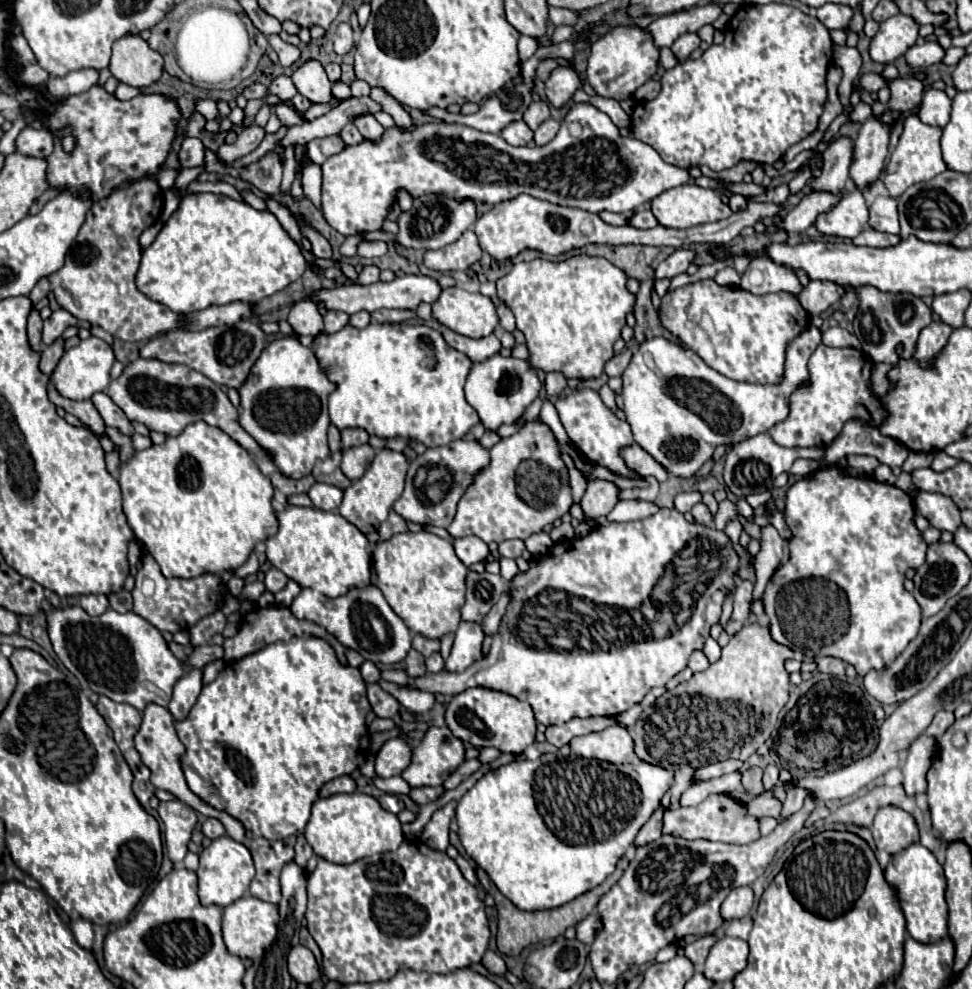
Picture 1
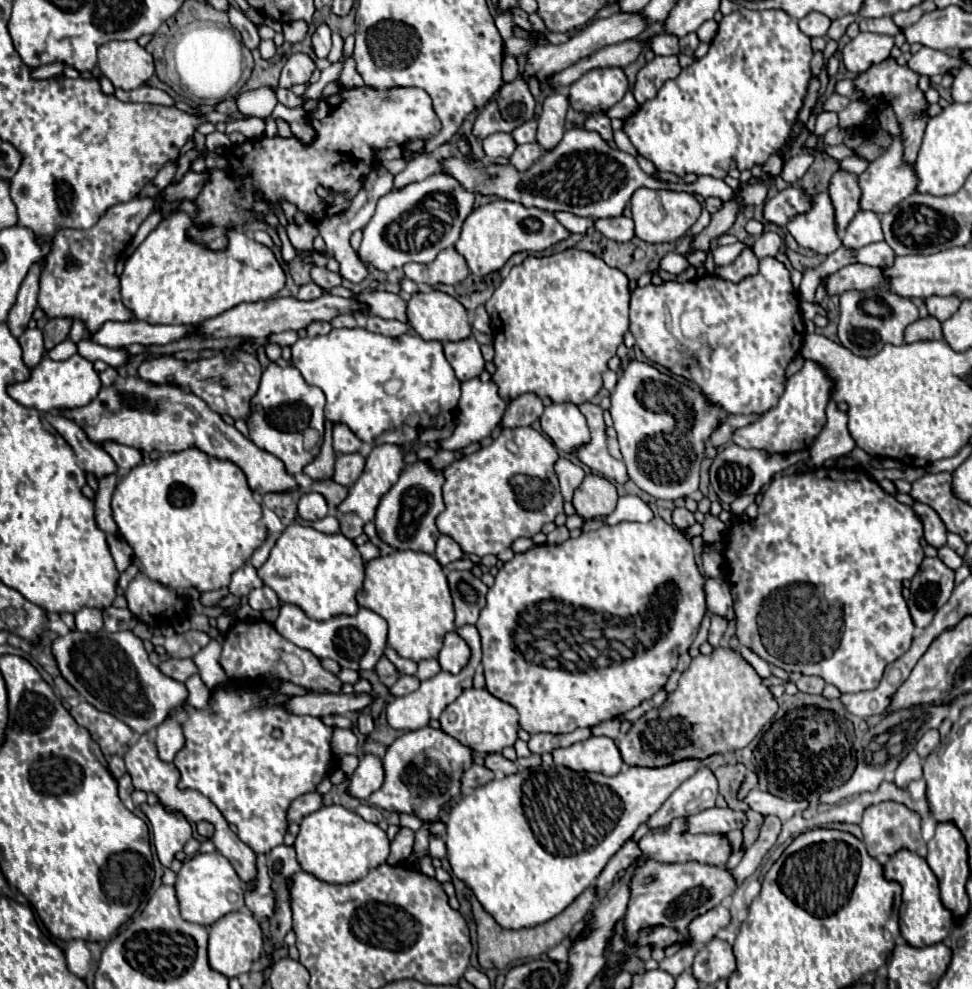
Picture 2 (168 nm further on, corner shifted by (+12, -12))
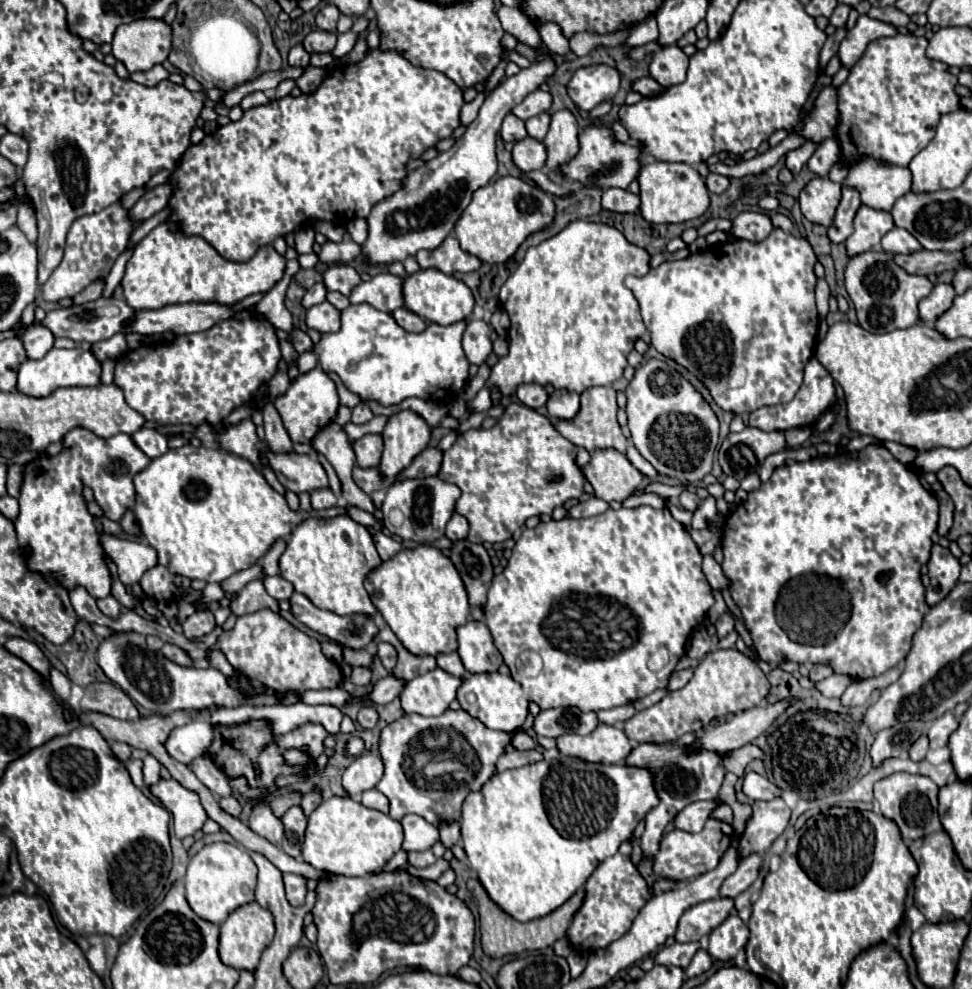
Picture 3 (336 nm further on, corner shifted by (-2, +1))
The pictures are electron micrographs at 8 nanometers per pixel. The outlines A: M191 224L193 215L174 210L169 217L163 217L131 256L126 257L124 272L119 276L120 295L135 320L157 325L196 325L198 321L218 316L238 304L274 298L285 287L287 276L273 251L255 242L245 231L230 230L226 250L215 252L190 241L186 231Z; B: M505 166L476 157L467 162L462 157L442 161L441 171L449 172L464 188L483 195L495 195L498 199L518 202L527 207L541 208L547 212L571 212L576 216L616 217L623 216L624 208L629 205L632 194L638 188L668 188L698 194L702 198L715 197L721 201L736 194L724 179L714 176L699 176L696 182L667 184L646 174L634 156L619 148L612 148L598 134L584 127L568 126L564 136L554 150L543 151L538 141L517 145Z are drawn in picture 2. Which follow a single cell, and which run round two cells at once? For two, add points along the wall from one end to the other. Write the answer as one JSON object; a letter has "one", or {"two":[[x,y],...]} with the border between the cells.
{"A":"one","B":{"two":[[544,152],[523,171],[519,171],[509,162]]}}

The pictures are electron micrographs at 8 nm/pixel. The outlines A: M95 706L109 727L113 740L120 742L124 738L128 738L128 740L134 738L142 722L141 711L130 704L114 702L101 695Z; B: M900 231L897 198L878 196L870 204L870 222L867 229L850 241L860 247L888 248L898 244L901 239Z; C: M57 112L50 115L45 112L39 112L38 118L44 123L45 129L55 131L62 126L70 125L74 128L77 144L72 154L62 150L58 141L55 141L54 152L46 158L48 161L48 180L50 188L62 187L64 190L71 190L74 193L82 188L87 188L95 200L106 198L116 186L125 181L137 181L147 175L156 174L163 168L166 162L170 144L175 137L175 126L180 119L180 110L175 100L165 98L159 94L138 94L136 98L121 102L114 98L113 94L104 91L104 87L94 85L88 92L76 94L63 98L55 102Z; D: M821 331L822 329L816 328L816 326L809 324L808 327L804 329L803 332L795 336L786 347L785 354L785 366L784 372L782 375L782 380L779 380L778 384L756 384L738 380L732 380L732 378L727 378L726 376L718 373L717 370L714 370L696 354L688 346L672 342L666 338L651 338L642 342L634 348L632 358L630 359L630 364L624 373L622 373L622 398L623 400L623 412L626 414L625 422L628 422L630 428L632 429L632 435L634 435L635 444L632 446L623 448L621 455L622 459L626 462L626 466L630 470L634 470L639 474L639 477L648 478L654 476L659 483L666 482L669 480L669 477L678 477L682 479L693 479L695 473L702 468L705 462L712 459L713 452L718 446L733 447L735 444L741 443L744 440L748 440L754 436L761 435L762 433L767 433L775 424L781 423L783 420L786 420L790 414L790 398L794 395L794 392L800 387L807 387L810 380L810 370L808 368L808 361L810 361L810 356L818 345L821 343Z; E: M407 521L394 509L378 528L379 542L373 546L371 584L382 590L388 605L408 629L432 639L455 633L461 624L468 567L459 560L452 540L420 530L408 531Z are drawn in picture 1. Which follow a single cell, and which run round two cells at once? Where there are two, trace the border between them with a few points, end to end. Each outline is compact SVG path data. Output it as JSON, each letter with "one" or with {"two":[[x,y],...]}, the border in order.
{"A":"one","B":{"two":[[868,226],[879,231],[898,235]]},"C":"one","D":{"two":[[635,443],[638,443],[653,456],[671,476]]},"E":{"two":[[407,531],[394,533],[388,539],[379,541]]}}

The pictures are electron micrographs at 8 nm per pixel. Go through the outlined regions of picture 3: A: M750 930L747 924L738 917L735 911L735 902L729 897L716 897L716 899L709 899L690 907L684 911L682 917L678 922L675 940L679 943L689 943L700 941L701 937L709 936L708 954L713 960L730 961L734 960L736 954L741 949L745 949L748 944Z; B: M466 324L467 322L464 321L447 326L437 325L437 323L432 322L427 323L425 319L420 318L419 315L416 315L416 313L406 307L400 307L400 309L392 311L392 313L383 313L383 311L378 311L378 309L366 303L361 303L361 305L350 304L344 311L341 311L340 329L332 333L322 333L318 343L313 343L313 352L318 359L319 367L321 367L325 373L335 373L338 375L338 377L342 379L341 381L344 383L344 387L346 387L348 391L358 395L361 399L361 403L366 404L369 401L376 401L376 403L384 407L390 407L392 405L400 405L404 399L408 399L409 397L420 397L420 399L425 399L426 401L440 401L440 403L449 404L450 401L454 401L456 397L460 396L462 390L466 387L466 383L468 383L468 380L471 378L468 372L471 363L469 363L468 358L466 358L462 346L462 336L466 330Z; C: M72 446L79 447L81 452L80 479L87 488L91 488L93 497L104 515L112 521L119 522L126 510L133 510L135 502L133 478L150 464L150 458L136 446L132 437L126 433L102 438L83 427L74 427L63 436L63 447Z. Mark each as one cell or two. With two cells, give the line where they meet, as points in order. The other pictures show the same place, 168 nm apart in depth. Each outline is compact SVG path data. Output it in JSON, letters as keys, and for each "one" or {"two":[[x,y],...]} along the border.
{"A":{"two":[[734,911],[721,922],[709,935]]},"B":{"two":[[391,313],[391,316],[404,329],[412,332],[421,331],[428,323]]},"C":"one"}

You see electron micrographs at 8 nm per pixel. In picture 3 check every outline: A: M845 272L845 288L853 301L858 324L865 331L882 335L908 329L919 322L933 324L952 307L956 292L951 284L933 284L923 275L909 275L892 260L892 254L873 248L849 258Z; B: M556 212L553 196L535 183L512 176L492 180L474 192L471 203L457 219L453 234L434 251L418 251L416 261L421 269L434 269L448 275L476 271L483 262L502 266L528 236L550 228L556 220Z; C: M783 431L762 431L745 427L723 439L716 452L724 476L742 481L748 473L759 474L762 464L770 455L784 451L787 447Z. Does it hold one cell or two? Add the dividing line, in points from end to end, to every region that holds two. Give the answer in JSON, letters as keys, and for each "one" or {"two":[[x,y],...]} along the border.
{"A":{"two":[[935,284],[930,292],[917,304],[918,315],[921,321]]},"B":{"two":[[454,233],[459,244],[482,262]]},"C":"one"}

